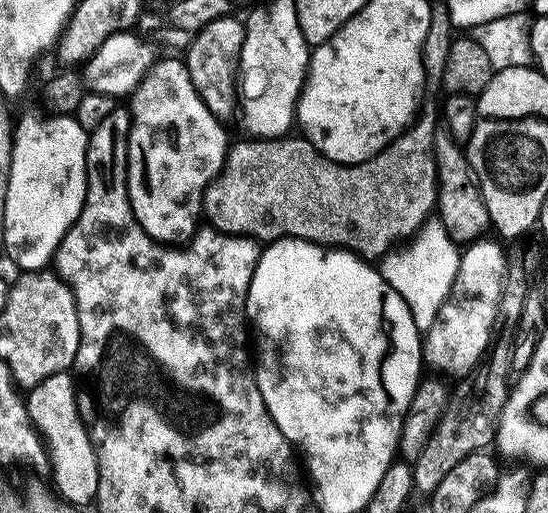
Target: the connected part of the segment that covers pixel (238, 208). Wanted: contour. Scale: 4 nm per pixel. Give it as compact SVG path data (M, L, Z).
M430 100L422 103L414 122L377 156L357 164L329 160L311 141L302 136L255 138L239 142L227 151L218 176L203 193L206 221L226 234L250 236L270 244L279 238L303 238L306 242L328 248L352 251L364 260L379 260L403 237L408 239L430 217L437 206L439 181L435 167L433 136L437 125L437 106Z

